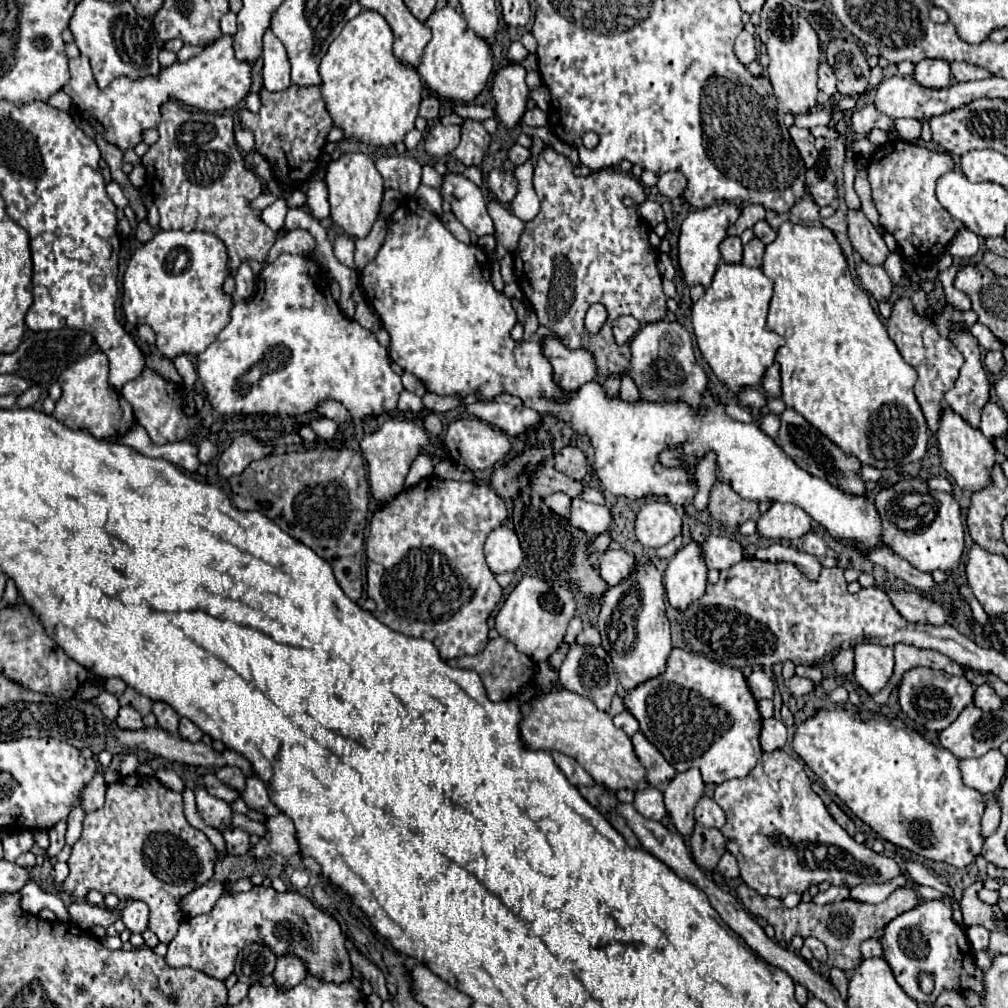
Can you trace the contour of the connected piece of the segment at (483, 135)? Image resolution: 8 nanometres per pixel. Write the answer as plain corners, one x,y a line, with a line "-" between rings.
465,118
461,124
461,142
453,150
453,156
465,166
479,166
489,146
491,146
491,136
483,128
483,124

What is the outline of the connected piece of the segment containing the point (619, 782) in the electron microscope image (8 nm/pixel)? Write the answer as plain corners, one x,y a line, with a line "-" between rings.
567,688
549,690
539,694
535,700
521,704
523,720
519,724
523,746
529,750
561,752
577,760
597,784
605,784
611,790
631,788
639,790
645,784
645,768
639,764
629,736
613,726
613,720
595,708
595,704
571,692

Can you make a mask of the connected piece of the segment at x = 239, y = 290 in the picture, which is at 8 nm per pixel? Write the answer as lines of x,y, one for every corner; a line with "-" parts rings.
243,262
235,274
235,292
233,292
231,300
233,300
233,304
249,300
253,296
253,292
255,292
255,274
251,272
249,264

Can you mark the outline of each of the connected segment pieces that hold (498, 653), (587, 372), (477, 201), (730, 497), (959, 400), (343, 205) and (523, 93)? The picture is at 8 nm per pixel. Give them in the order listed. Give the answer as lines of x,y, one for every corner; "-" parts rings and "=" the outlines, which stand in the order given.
495,638
487,644
487,648
477,654
477,656
463,656
463,658
457,658
457,660
449,660
447,662
449,666
453,668
467,668
467,670
475,670
487,690
487,696
493,700
493,702
499,702
499,700
507,700
511,698
513,694
517,694
519,686
521,684
527,684
533,680
535,676
535,664
531,662
531,658
527,658
525,654
517,652
517,648
505,640
505,638
=
555,338
543,340
545,356
551,360
555,370
555,380
565,392
573,392
585,382
593,380
597,374
595,358
585,348
569,350
567,346
557,346
=
447,174
441,186
441,196
451,204
455,218
473,234
493,234
493,220
487,212
483,192
461,174
=
715,482
709,498
709,514
725,528
739,528
747,520
757,520
759,508
757,502
743,500
735,494
727,482
=
967,330
967,346
957,346
961,350
965,364
955,386
945,394
942,410
955,410
973,428
979,428
979,416
989,400
989,380
981,366
981,350
977,348
977,338
=
343,154
341,158
333,160
325,172
325,184
329,190
329,204
331,204
331,220
343,228
345,234
355,238
365,238
377,220
379,206
383,200
383,178
375,168
373,158
367,154
=
507,64
493,78
491,94
497,102
495,112
499,122
503,122
509,130
519,124
527,106
529,88
525,84
525,74
527,70
521,64

